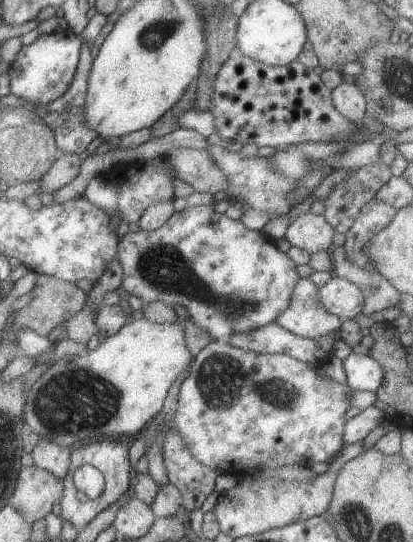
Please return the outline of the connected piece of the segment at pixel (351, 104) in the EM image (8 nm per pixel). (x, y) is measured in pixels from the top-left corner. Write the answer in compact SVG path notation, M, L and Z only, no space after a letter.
M340 82L331 90L331 101L334 109L350 123L359 125L365 116L365 97L356 84Z

